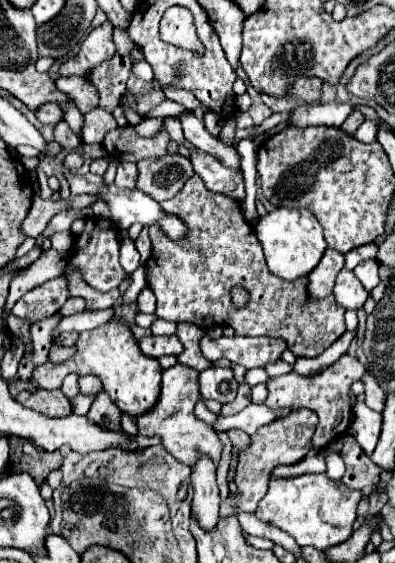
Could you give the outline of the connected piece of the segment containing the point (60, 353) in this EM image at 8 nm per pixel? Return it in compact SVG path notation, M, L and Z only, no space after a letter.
M53 344L51 346L51 352L49 352L49 360L51 362L63 362L65 358L69 358L71 352L73 352L73 348L63 348L59 344Z

